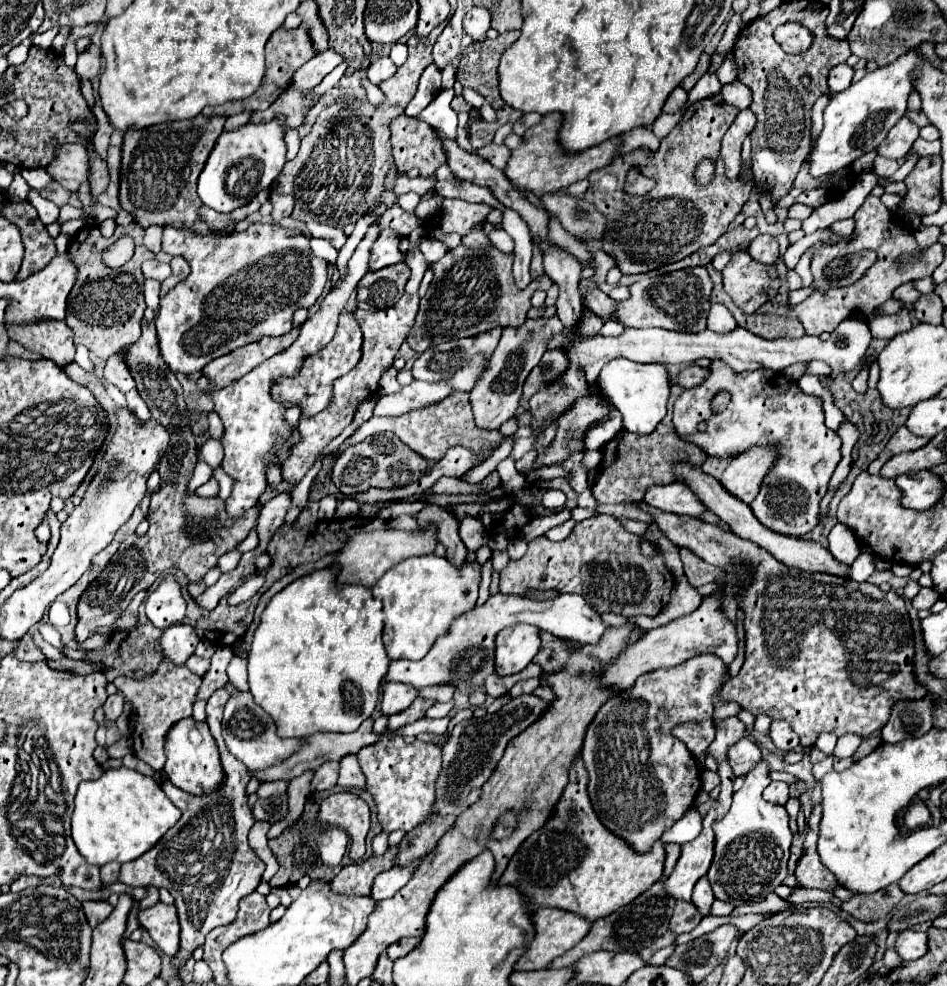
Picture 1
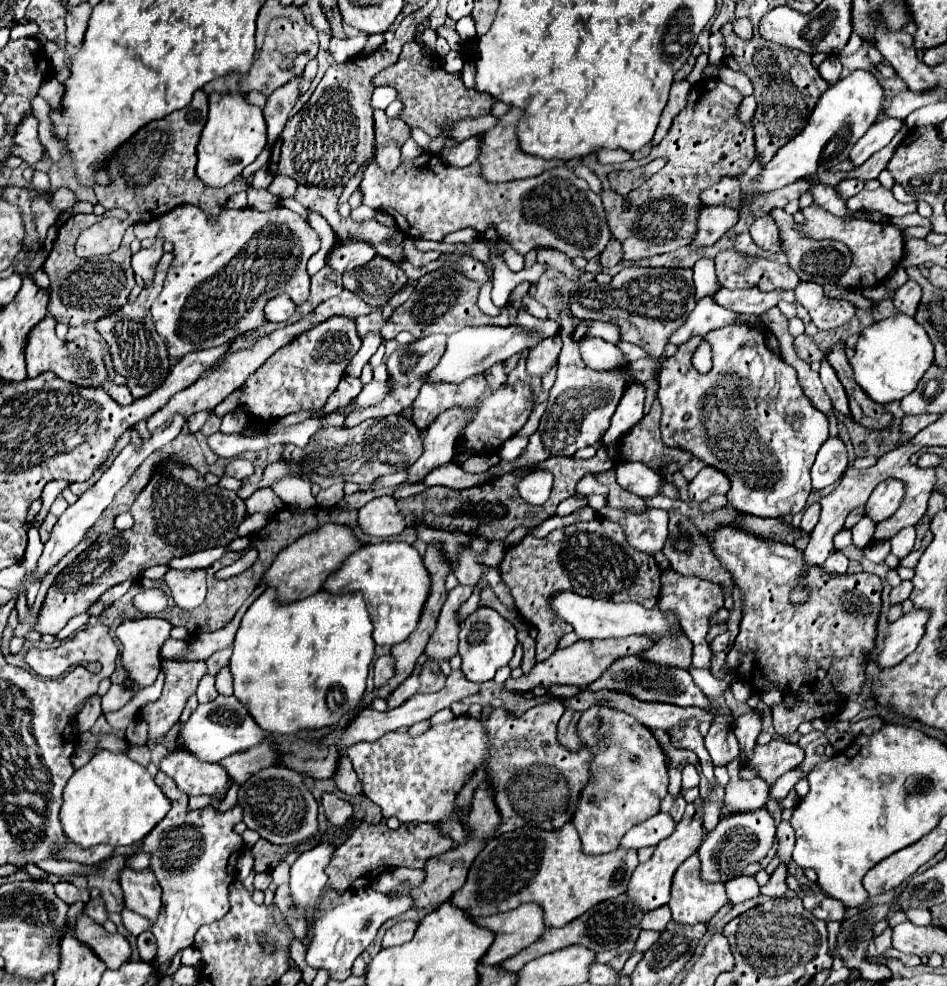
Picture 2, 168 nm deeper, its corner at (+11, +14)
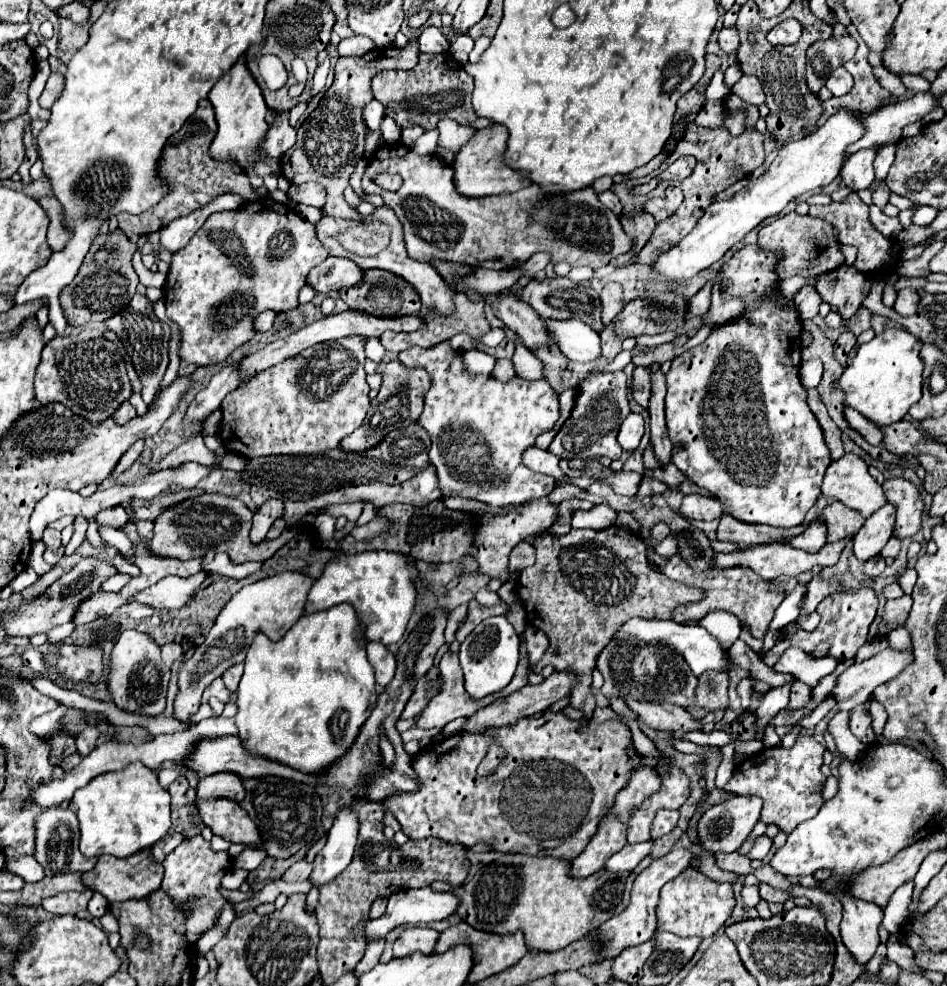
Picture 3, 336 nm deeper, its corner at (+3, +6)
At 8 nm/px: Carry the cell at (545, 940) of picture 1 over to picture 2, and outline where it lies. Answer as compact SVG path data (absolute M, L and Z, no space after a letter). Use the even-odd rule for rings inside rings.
M521 904L511 912L477 918L477 924L495 932L495 942L483 956L483 964L503 964L507 958L519 954L533 944L547 930L543 920L543 908L539 904Z

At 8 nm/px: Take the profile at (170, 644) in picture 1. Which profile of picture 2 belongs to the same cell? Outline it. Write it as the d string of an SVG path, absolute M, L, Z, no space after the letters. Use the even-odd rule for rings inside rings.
M141 618L141 620L129 620L129 622L123 622L115 636L121 644L121 660L125 664L125 668L129 670L129 678L135 680L137 684L141 686L151 686L159 672L161 672L161 646L171 638L171 630L173 626L163 620L163 618Z

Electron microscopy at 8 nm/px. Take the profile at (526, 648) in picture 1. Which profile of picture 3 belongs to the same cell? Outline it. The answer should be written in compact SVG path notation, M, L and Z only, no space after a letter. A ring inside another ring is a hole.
M491 616L463 640L459 658L465 674L465 690L471 698L479 700L503 690L511 682L519 660L519 636L505 616Z

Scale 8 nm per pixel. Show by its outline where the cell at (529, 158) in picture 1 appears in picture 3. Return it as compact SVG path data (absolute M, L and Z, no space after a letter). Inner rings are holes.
M493 124L493 126L477 130L473 138L455 154L455 160L453 160L455 188L463 196L479 198L479 196L491 196L501 192L517 192L519 188L525 188L531 184L529 180L521 178L519 172L515 172L503 162L503 152L507 148L505 142L507 142L507 128Z

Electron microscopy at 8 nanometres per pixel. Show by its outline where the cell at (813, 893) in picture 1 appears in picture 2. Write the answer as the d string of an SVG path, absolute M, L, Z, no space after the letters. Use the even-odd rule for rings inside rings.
M741 876L741 878L733 878L731 882L725 884L727 888L727 898L733 902L733 904L739 904L739 902L745 902L753 896L759 894L759 884L753 876Z

